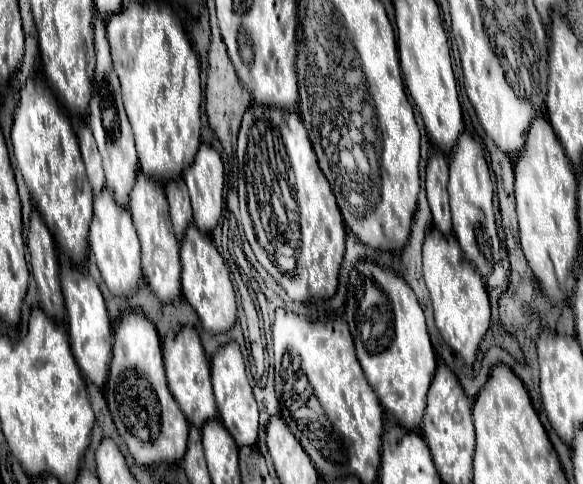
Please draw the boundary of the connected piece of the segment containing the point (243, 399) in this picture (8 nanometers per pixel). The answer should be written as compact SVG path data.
M228 342L214 352L212 386L214 386L218 414L222 418L222 424L226 426L226 430L232 434L232 438L238 442L238 446L254 446L256 436L258 436L258 406L256 406L252 386L246 376L246 364L244 364L238 342Z

